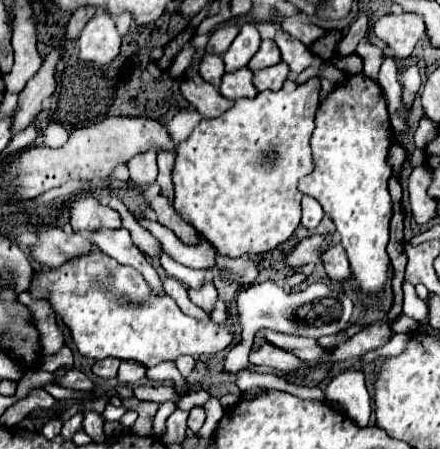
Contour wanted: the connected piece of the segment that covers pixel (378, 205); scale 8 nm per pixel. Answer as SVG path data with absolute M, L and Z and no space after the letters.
M364 73L354 77L346 75L346 79L324 101L320 101L316 129L310 141L314 171L298 185L304 195L318 199L324 211L332 217L342 247L348 253L354 279L360 291L370 297L378 297L378 293L384 291L390 271L390 257L386 253L388 225L392 217L388 195L392 169L386 165L390 145L392 125L382 89Z

